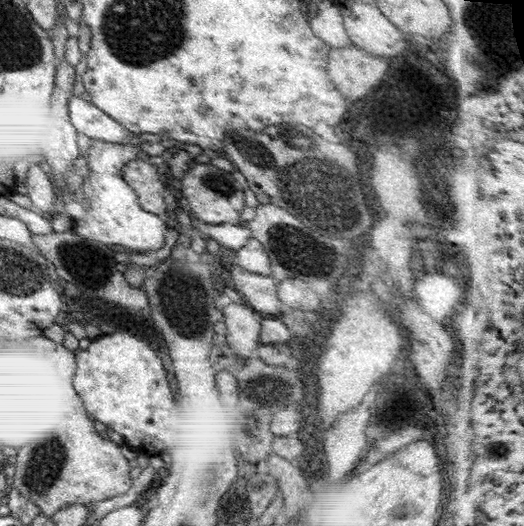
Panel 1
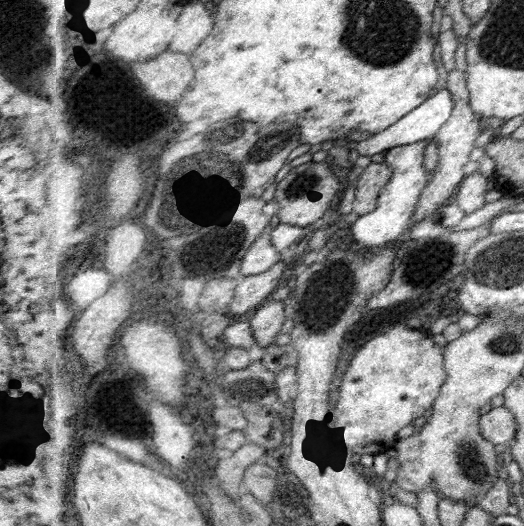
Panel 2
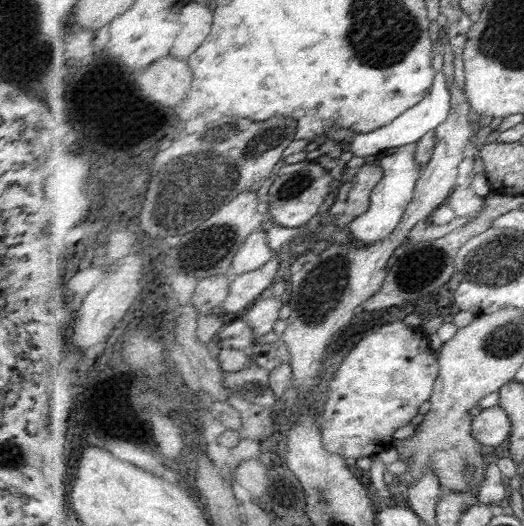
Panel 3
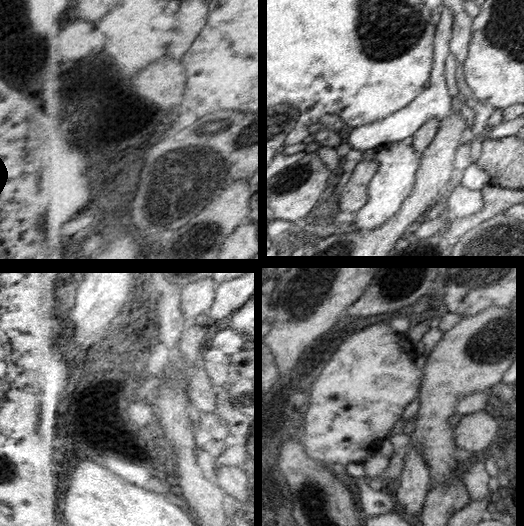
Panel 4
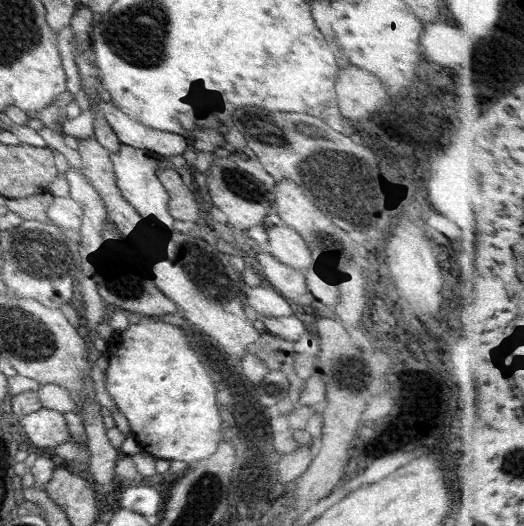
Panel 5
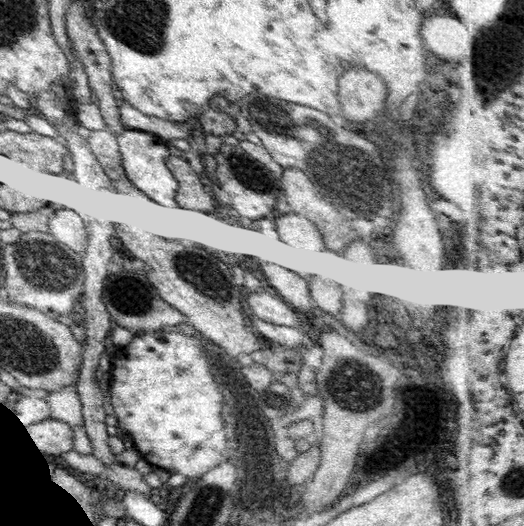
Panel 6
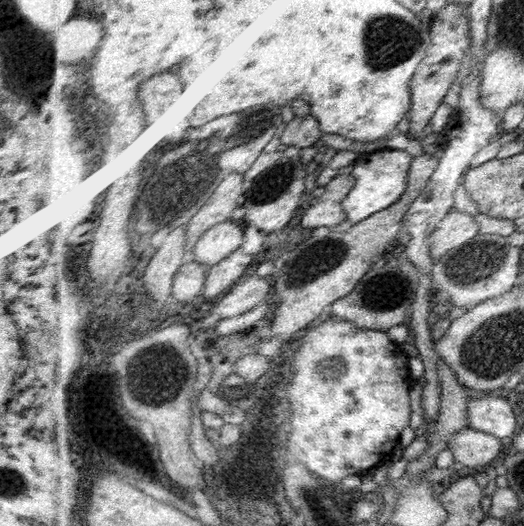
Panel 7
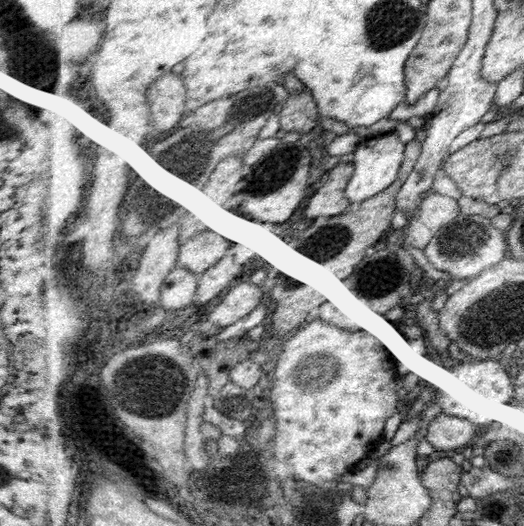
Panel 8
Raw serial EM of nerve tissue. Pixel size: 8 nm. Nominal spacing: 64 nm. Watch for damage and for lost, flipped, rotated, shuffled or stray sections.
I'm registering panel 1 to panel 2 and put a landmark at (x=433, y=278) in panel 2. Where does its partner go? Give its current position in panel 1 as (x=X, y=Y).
(x=90, y=283)

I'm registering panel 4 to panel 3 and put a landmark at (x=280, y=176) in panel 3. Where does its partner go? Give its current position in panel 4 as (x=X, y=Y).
(x=284, y=169)

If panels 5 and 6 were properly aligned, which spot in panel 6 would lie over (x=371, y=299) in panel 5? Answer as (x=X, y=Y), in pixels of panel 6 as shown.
(x=368, y=313)

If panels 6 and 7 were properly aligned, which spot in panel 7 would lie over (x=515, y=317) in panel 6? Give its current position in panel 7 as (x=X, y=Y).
(x=10, y=301)

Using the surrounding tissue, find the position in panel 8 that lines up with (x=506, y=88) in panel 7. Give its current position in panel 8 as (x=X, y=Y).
(x=505, y=68)

